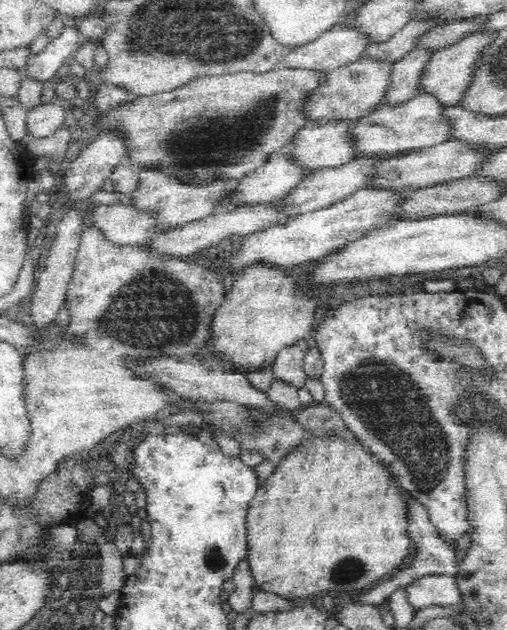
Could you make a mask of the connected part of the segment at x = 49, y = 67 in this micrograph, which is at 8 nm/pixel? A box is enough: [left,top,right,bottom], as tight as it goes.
[20,21,87,83]

